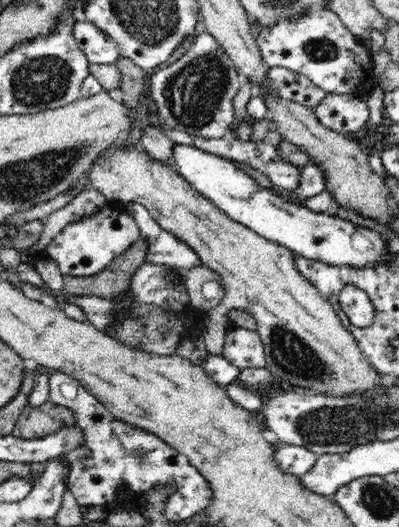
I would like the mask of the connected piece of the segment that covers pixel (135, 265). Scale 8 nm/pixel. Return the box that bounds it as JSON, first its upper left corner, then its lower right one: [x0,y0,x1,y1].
[63,236,147,299]

